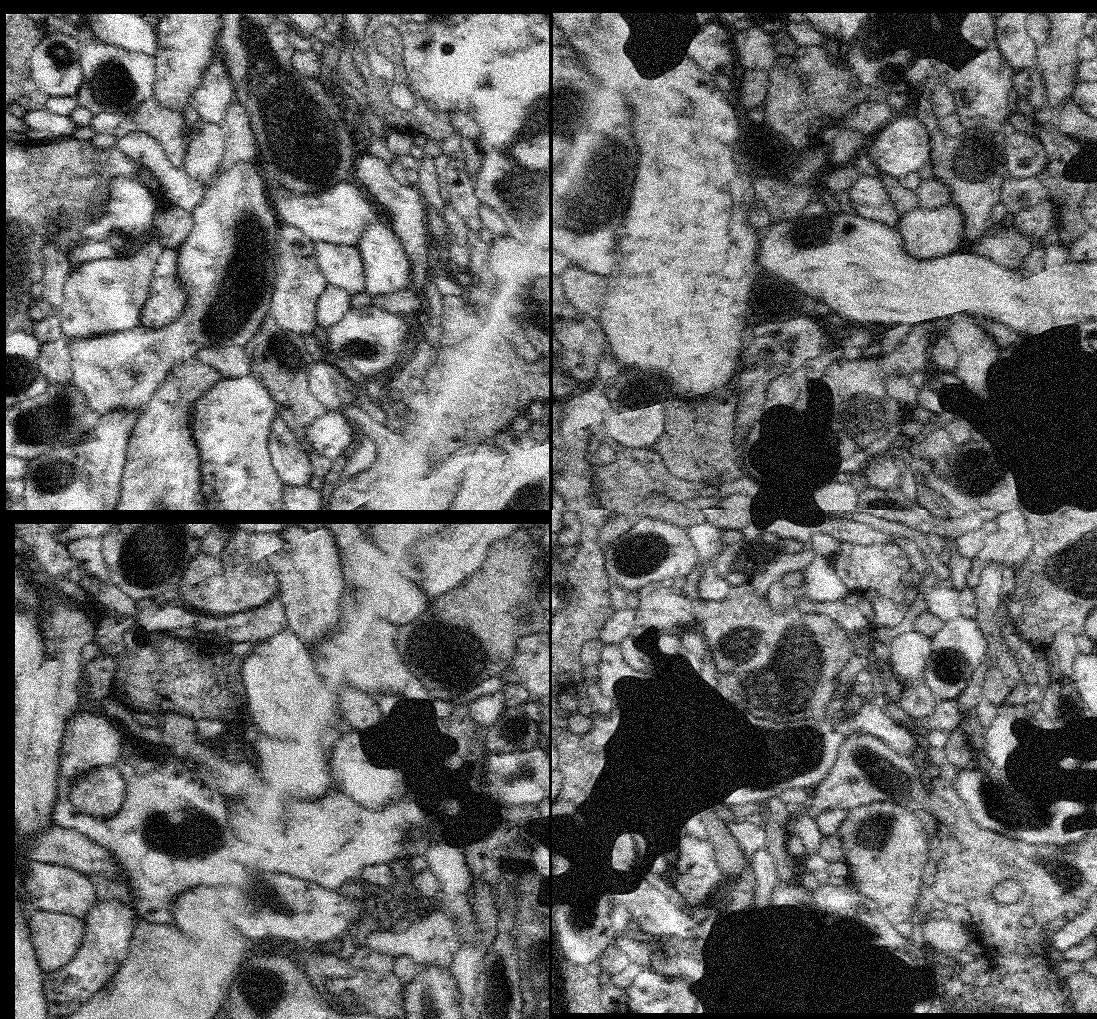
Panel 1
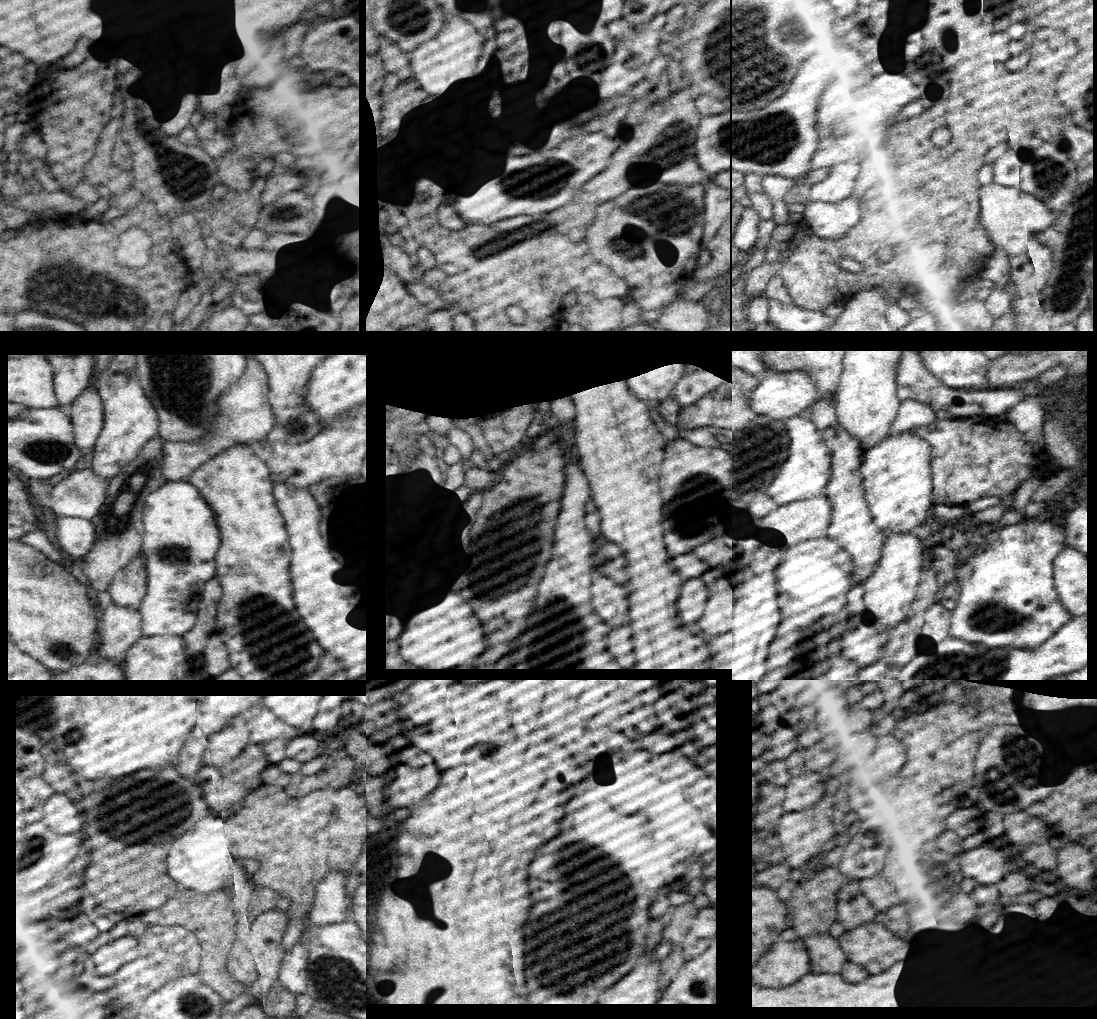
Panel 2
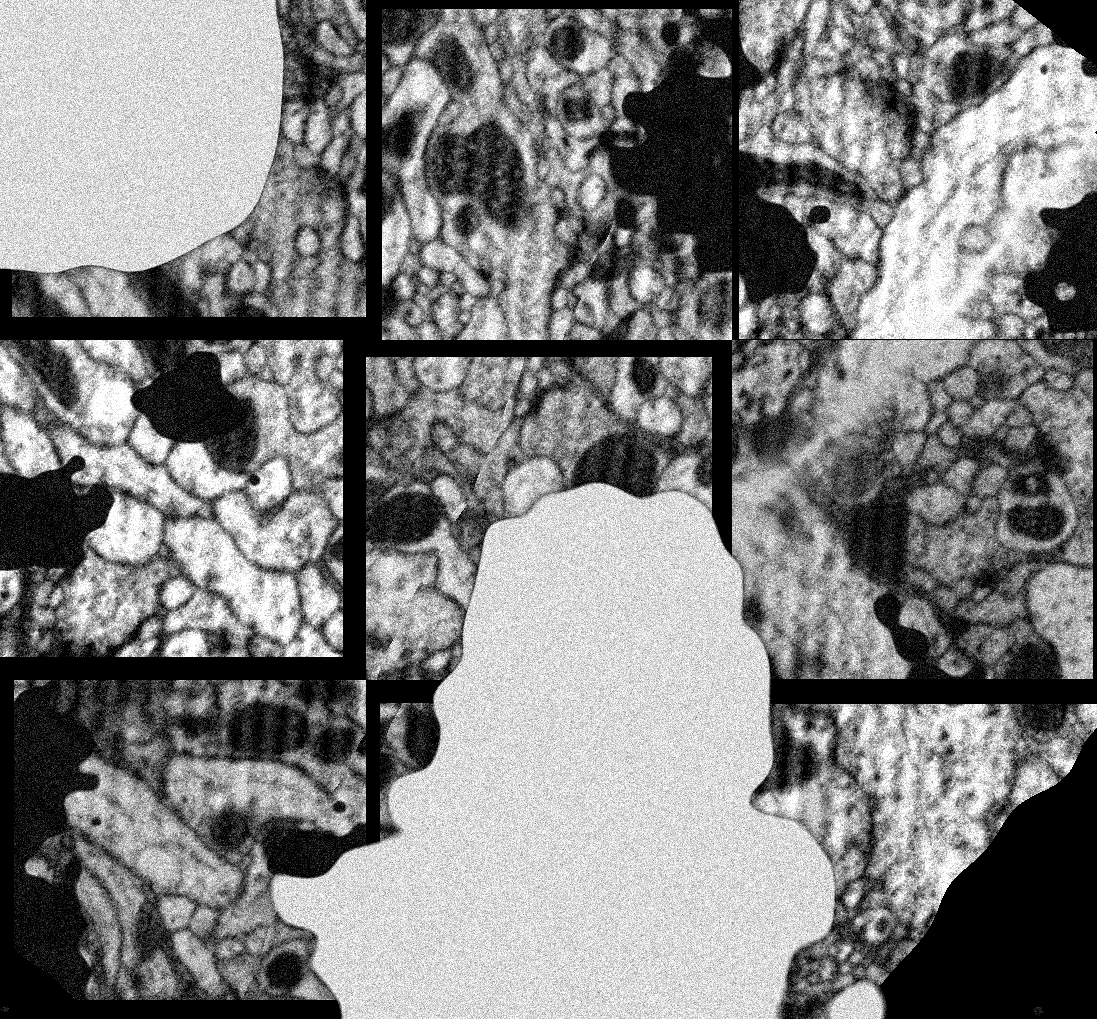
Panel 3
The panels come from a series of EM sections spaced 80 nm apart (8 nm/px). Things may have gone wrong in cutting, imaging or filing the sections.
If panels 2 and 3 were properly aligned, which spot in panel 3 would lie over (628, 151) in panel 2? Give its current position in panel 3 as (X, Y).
(470, 18)

